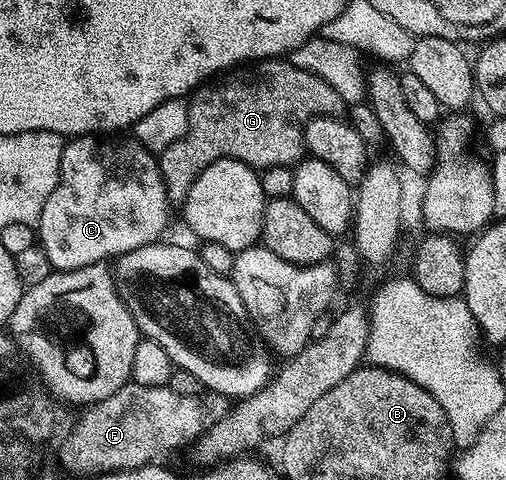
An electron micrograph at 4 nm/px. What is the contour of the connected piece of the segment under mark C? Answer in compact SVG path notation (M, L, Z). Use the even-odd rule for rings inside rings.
M84 135L81 137L72 137L64 144L59 182L57 183L57 187L53 187L53 191L45 199L45 207L41 211L37 226L37 244L40 249L45 251L52 270L62 271L64 269L80 269L81 267L98 265L106 262L108 260L106 257L118 259L124 253L140 249L146 245L156 244L162 238L159 236L167 229L167 208L169 208L169 202L167 200L167 192L165 191L165 183L161 179L161 171L159 170L156 154L150 153L138 139L128 137L127 135Z

